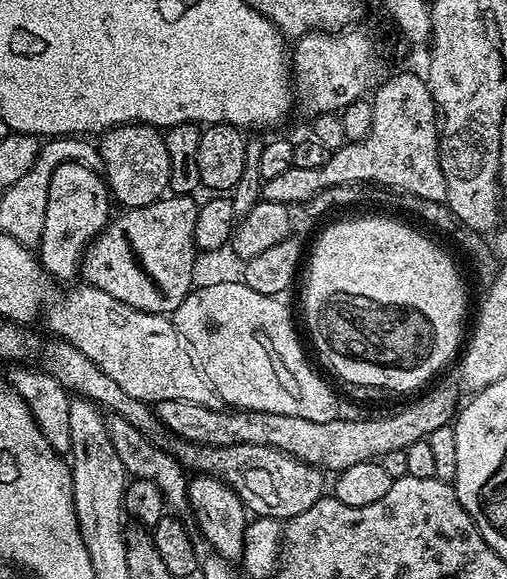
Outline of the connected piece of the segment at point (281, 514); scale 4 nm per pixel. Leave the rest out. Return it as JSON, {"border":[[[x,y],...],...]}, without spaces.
{"border":[[[170,438],[170,441],[165,441],[164,447],[191,473],[215,476],[217,480],[223,480],[228,486],[232,486],[247,513],[255,517],[270,517],[279,522],[291,520],[296,518],[296,514],[304,514],[308,506],[322,499],[328,488],[323,469],[306,464],[272,446],[237,444],[213,448],[191,440]]]}

